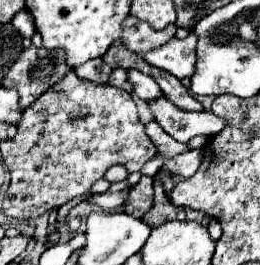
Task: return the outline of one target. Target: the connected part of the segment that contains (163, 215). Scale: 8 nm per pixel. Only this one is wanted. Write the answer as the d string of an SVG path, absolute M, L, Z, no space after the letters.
M155 176L155 204L153 204L153 208L145 214L143 220L145 220L145 224L149 224L151 228L161 226L161 224L165 224L165 222L169 222L169 220L181 220L181 222L185 220L185 210L183 210L183 208L177 208L177 206L173 206L173 204L169 202L169 198L167 198L163 186L161 186L159 176Z

